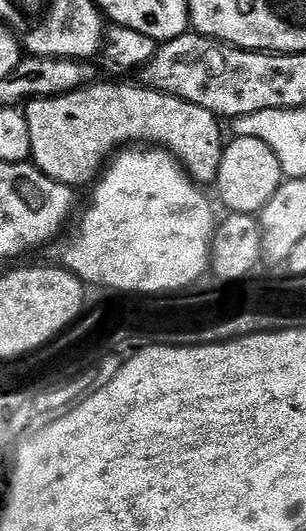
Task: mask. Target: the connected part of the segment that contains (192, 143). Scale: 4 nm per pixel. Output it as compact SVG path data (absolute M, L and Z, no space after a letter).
M97 80L81 86L79 90L71 90L69 94L33 98L23 107L23 112L26 124L30 124L31 161L44 175L64 186L79 188L83 182L91 183L101 173L105 163L125 144L155 144L167 150L200 184L215 183L218 168L222 164L226 137L220 131L221 119L206 108L198 108L198 104L184 102L173 94L163 94L147 84L131 86L128 82Z

